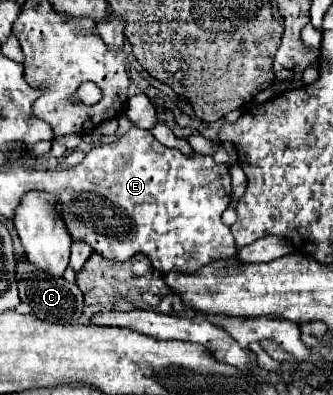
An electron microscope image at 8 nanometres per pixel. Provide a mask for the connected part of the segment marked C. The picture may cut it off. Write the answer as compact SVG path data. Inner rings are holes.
M25 257L17 261L17 285L19 285L19 297L23 303L29 303L33 313L51 323L77 323L83 315L83 293L75 283L67 283L63 277L45 275L45 271L37 271Z

